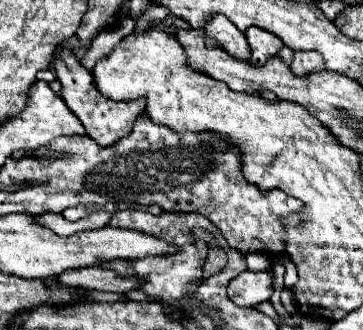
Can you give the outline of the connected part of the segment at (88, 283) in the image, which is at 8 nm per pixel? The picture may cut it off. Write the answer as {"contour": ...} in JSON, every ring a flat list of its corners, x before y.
{"contour":[[84,267,84,269,70,269,58,275,58,283,64,287,78,287,78,289,98,289,98,291,114,291,114,293,126,293,130,289,136,289,136,279,122,279,114,275,114,271,106,271,100,267]]}

